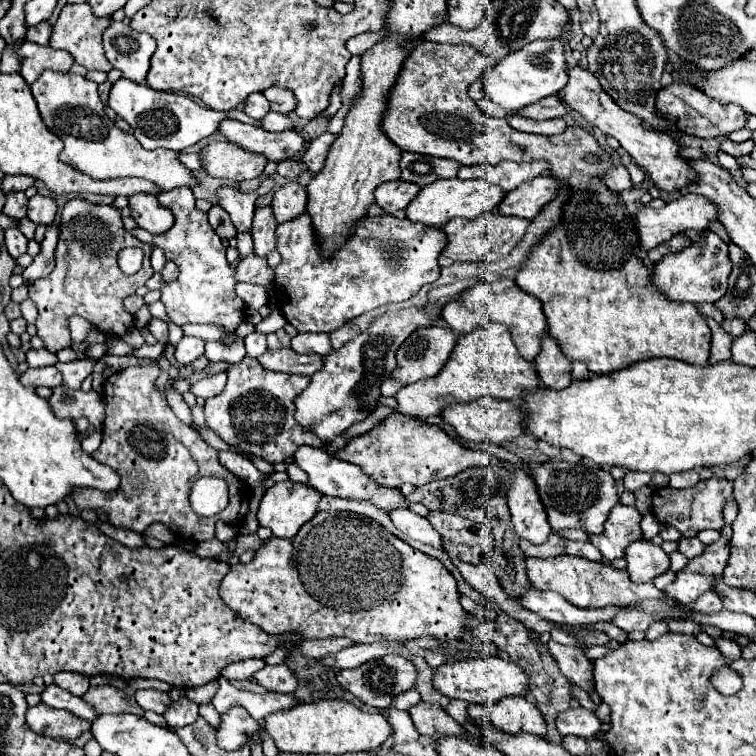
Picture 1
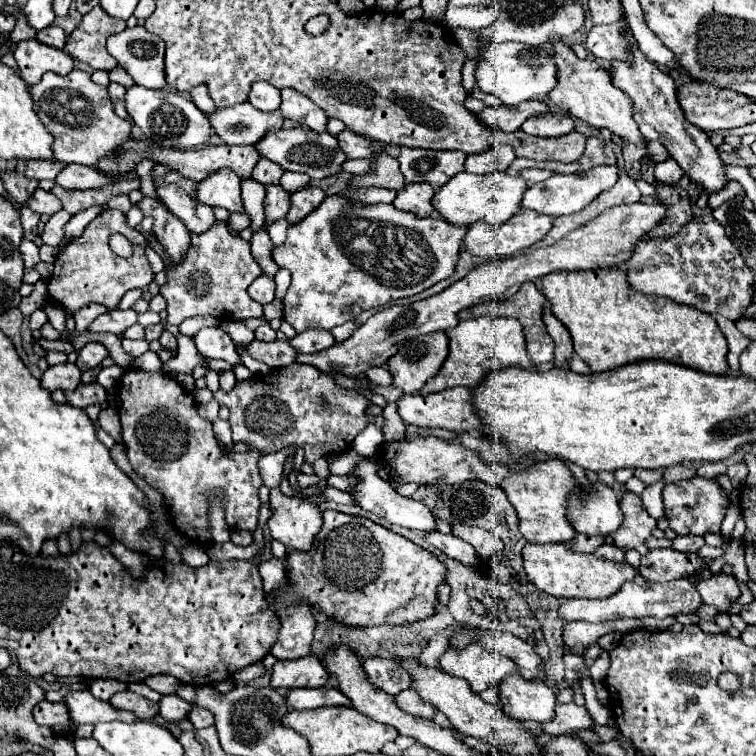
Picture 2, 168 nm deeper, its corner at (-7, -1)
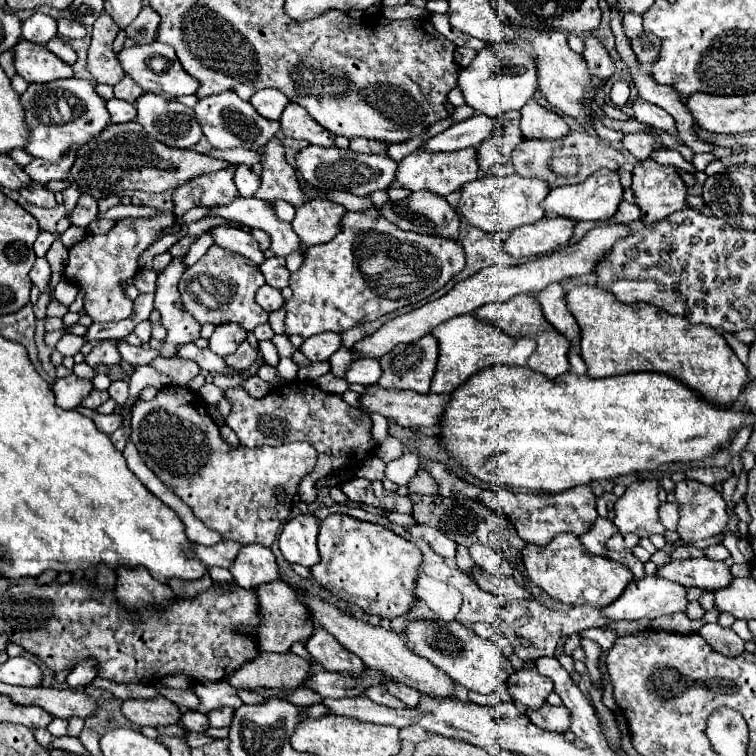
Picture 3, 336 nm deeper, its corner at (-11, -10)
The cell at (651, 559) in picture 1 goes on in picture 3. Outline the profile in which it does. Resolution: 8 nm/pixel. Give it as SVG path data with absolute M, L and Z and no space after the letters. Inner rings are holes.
M709 558L671 560L663 568L659 568L659 576L679 582L683 586L697 586L709 590L719 590L733 582L729 566L725 562L715 562Z

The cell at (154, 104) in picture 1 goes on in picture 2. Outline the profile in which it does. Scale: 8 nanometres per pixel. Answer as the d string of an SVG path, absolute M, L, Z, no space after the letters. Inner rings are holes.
M133 85L125 93L125 109L135 125L141 127L147 139L161 147L175 147L175 149L195 149L197 145L205 145L211 137L211 123L207 115L183 95L169 91L169 89L145 89Z

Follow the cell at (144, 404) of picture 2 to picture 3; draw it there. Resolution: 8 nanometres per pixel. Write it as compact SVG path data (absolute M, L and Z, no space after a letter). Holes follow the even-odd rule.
M165 386L159 394L145 402L137 400L133 406L133 432L131 438L137 444L137 450L145 464L151 470L183 470L183 474L173 476L171 490L193 510L193 514L211 530L219 532L223 540L235 540L239 544L261 544L271 546L275 534L279 532L283 520L289 518L293 500L297 496L301 480L311 474L317 462L317 452L307 442L293 442L283 446L259 446L259 448L231 448L219 432L219 426L211 418L203 398L181 386ZM277 490L285 494L283 500L277 500Z

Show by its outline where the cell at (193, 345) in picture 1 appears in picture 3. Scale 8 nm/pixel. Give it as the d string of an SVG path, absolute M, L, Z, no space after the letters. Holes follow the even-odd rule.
M221 324L221 326L215 326L215 332L209 338L209 348L219 356L227 356L227 352L235 352L235 348L243 340L247 340L247 332L243 330L243 326Z

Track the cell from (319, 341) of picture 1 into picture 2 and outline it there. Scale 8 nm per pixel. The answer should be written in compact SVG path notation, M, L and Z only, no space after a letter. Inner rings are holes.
M307 329L299 335L295 335L291 341L289 341L295 349L299 349L301 353L319 353L323 349L329 349L335 345L335 339L329 331L323 331L323 329Z

